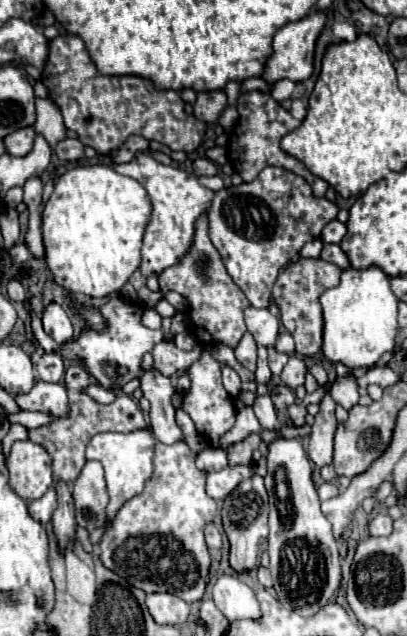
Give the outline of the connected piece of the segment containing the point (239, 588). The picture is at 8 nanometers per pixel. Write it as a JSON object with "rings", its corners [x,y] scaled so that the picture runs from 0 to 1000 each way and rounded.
{"rings":[[[541,906],[521,921],[521,940],[536,959],[560,975],[634,972],[639,956],[624,940],[624,928],[590,915],[580,906]]]}

